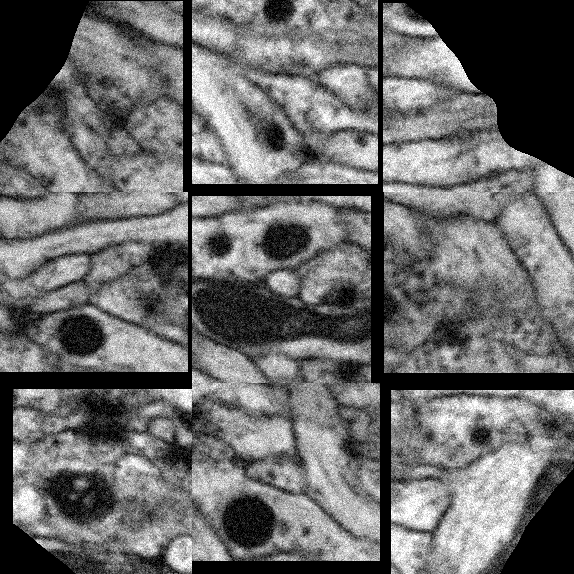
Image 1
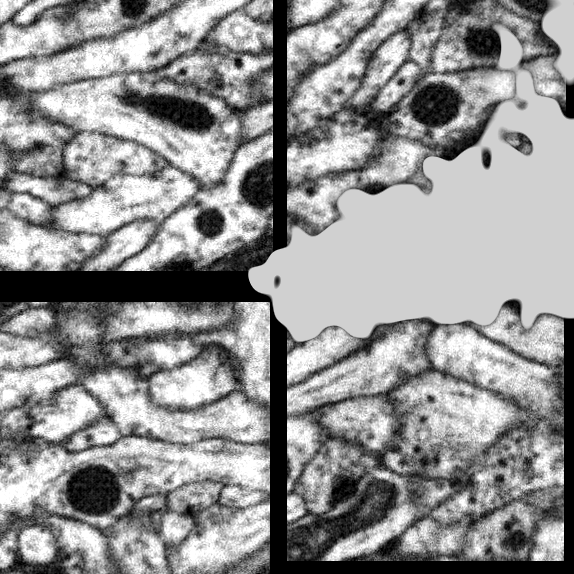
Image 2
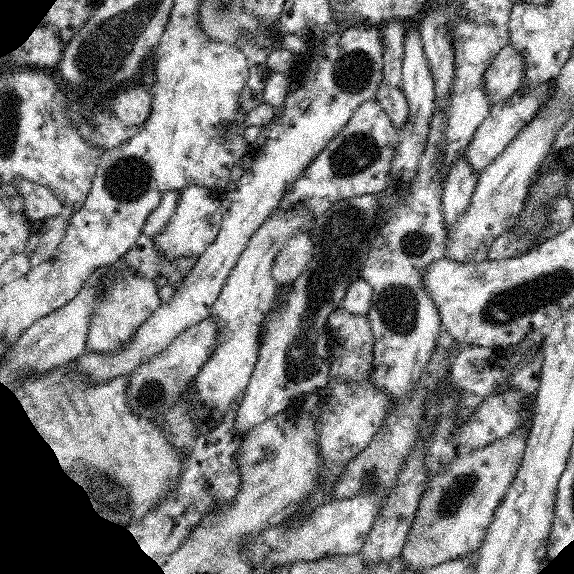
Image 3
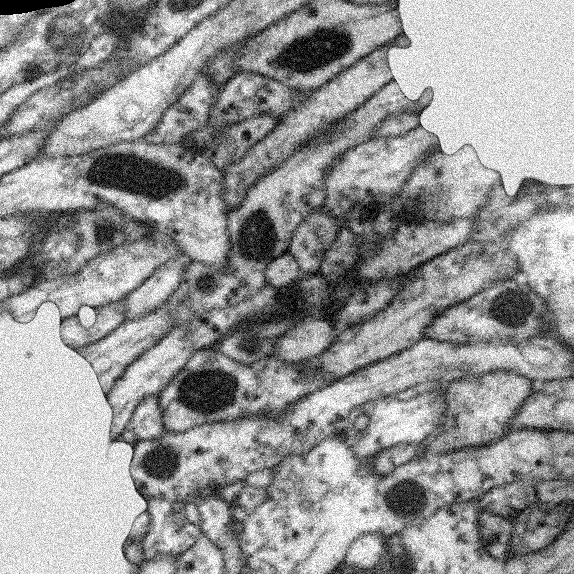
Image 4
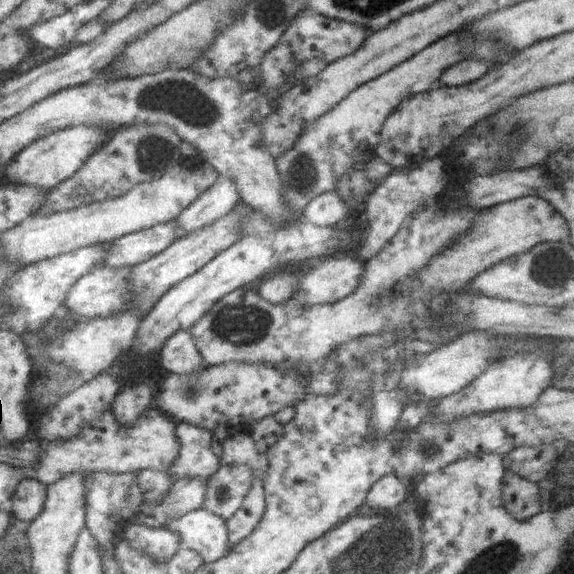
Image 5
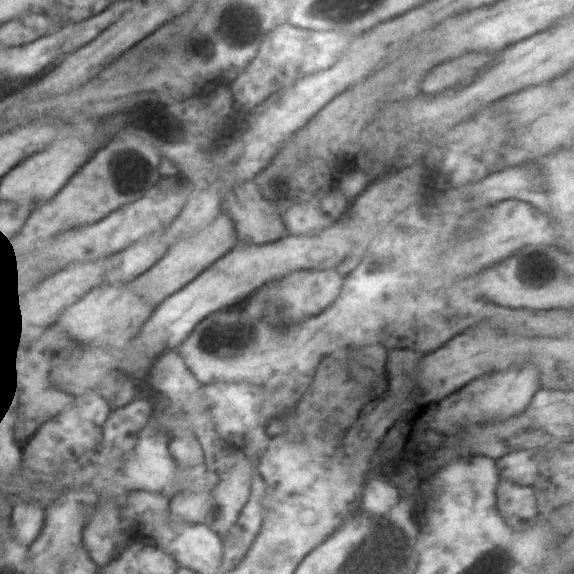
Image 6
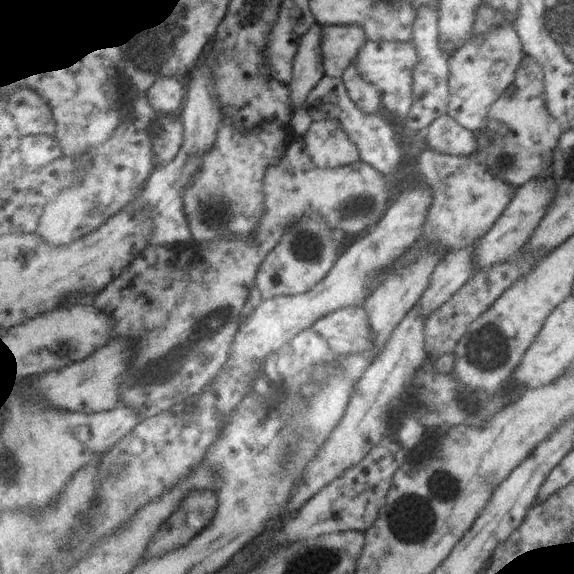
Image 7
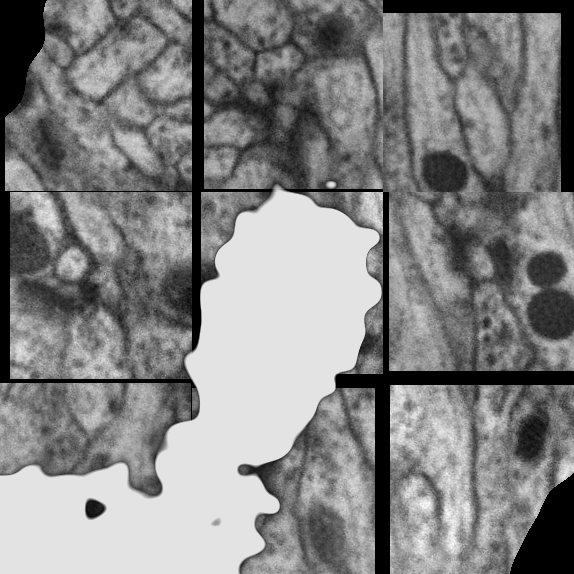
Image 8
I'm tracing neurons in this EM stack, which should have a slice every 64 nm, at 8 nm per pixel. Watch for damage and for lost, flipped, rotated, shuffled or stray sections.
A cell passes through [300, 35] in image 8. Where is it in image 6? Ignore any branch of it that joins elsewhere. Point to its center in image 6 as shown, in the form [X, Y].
[30, 365]

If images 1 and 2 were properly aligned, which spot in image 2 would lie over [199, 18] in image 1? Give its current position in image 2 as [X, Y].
[73, 56]

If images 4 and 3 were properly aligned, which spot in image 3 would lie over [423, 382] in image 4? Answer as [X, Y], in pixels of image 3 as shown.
[182, 283]

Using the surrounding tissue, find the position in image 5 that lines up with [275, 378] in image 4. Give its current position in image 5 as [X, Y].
[311, 318]

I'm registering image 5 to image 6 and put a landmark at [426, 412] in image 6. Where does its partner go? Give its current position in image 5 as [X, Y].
[435, 404]

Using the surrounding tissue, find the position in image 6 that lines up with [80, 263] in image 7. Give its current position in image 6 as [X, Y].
[501, 349]

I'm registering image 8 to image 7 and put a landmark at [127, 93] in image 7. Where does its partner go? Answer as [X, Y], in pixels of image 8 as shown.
[45, 294]

